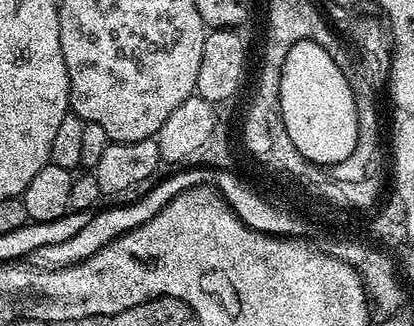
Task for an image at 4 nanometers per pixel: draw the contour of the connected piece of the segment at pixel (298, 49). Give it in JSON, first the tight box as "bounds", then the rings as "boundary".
{"bounds":[280,39,358,163],"boundary":[[[310,39],[301,40],[289,49],[281,73],[280,113],[293,145],[311,163],[341,163],[358,145],[354,93],[326,50]]]}

